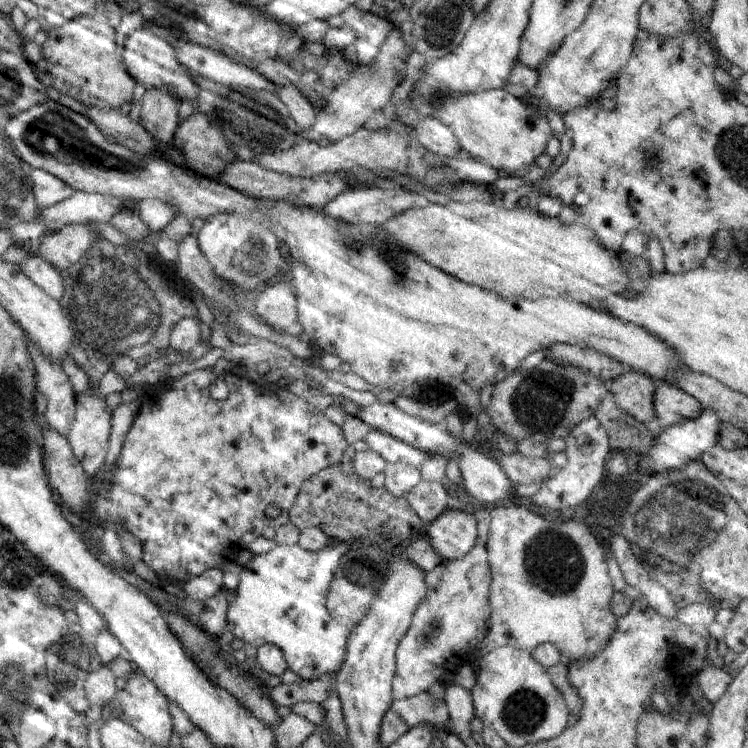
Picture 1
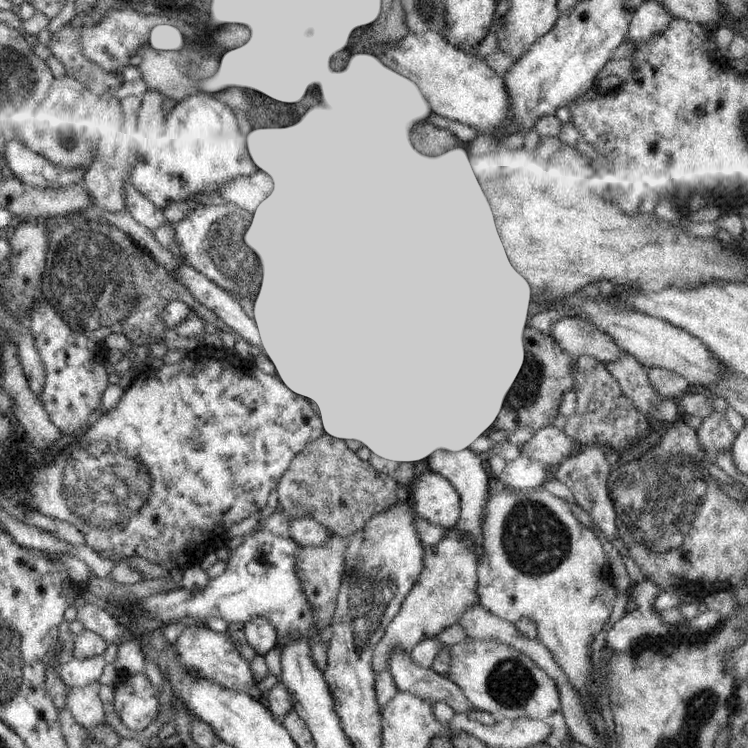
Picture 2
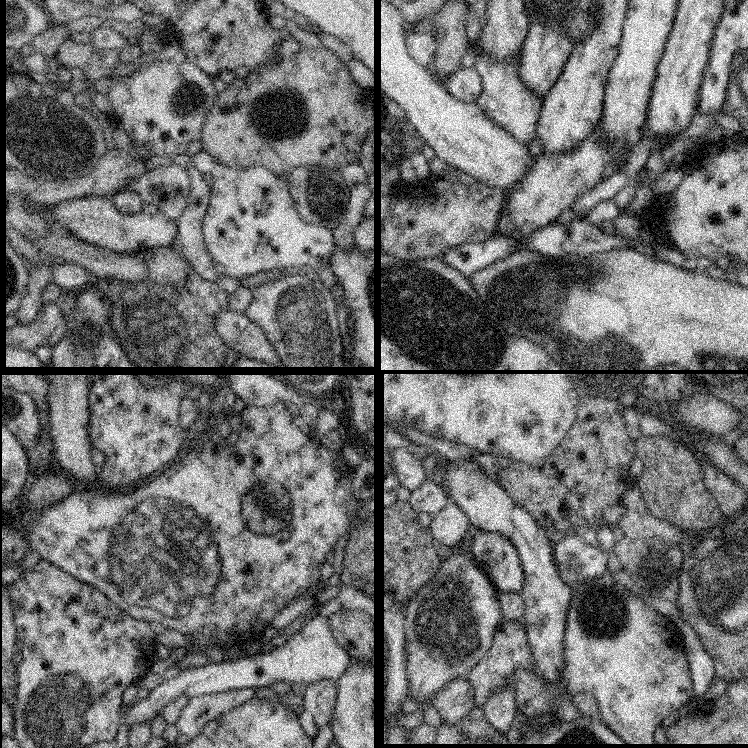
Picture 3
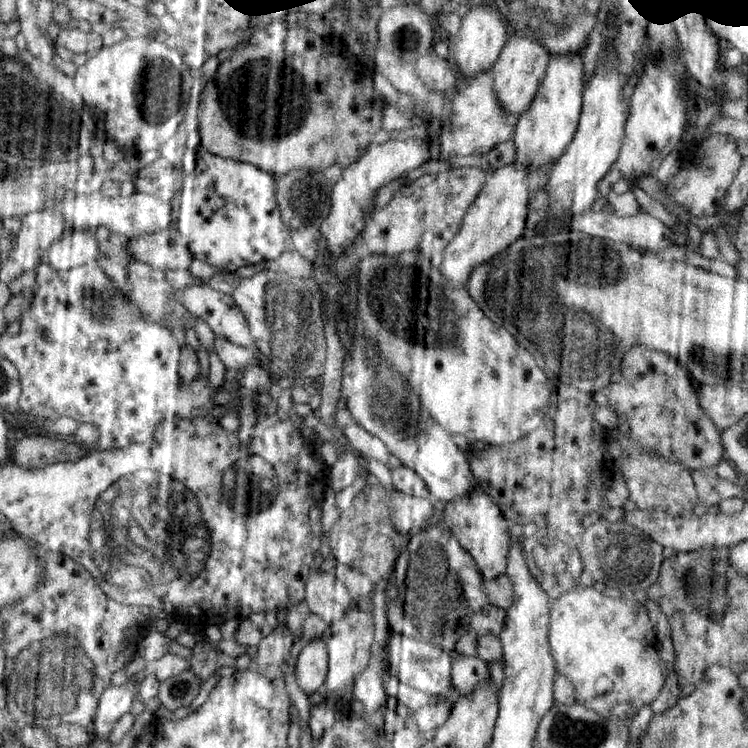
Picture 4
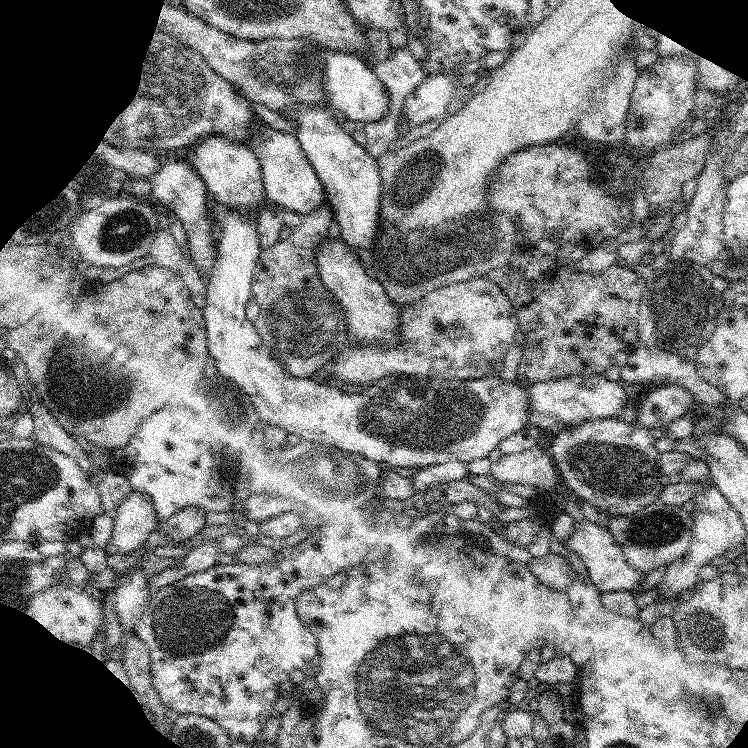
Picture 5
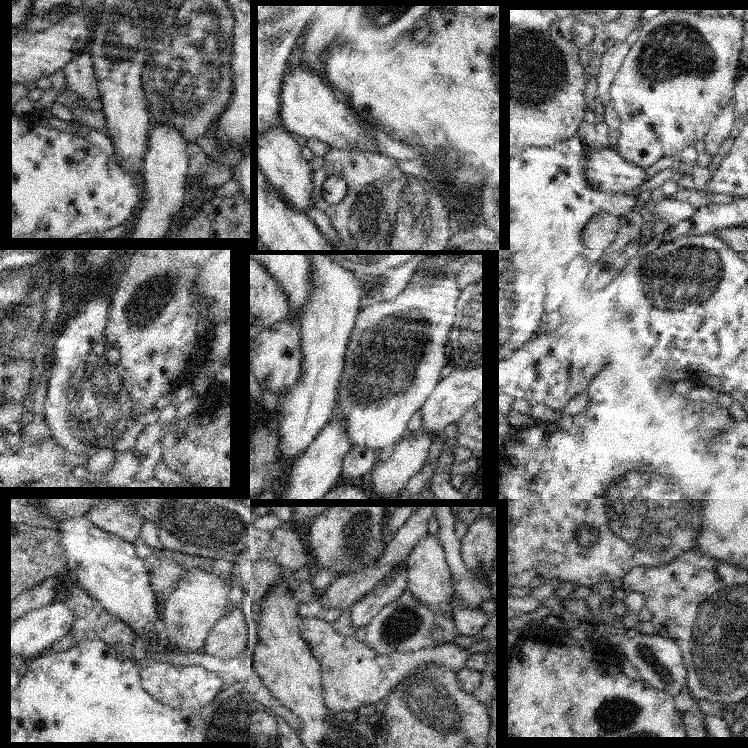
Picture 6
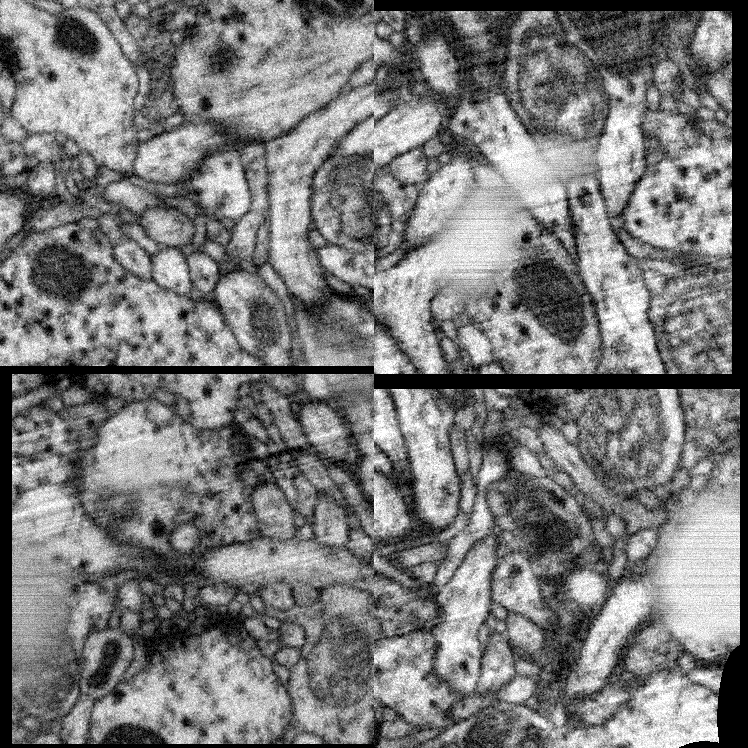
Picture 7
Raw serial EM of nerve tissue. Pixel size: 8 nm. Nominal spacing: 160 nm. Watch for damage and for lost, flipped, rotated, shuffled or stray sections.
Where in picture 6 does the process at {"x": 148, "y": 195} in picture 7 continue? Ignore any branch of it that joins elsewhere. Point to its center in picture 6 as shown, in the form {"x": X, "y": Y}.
{"x": 670, "y": 211}

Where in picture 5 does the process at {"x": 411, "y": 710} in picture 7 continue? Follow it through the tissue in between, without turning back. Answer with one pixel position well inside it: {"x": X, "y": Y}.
{"x": 717, "y": 529}

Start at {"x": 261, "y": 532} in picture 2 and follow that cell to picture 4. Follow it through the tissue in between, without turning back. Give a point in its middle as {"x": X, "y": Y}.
{"x": 115, "y": 701}

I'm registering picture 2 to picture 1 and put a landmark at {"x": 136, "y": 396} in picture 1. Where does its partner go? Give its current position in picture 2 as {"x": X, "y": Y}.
{"x": 121, "y": 378}

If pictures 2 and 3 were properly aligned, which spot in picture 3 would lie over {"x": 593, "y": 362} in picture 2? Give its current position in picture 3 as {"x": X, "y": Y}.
{"x": 665, "y": 438}

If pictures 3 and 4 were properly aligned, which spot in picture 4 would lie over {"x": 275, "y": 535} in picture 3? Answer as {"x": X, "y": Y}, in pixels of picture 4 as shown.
{"x": 262, "y": 514}

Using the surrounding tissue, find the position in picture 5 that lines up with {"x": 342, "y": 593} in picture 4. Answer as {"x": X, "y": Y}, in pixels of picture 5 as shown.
{"x": 579, "y": 556}

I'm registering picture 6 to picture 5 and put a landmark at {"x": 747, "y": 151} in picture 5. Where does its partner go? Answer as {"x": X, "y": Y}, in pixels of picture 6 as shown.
{"x": 21, "y": 505}

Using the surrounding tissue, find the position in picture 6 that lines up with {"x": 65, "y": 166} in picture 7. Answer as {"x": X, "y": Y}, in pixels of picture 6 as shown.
{"x": 687, "y": 177}

